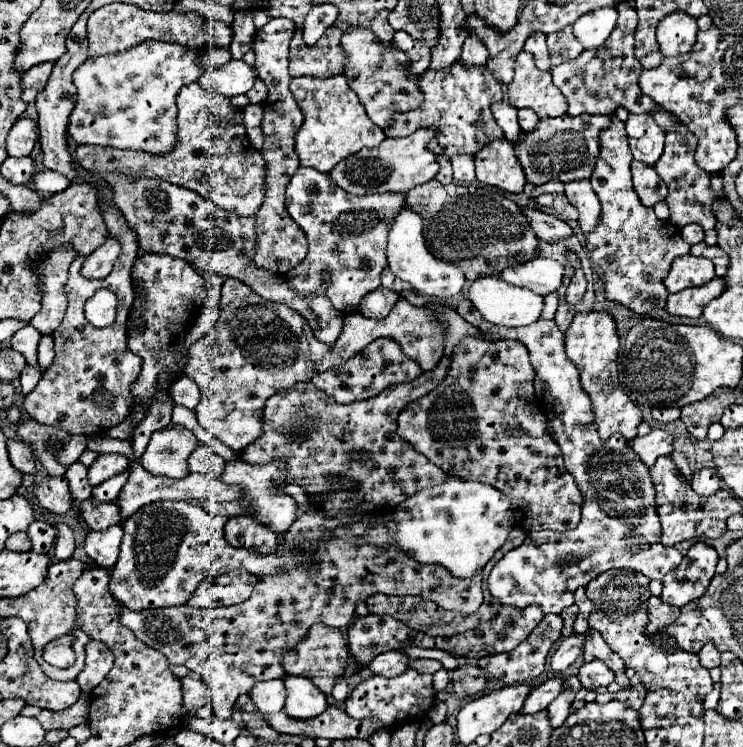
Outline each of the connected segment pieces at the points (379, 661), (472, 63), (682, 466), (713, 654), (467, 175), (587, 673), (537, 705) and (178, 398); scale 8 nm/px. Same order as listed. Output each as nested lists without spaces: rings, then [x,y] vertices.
[[[387,651],[377,655],[367,667],[375,673],[375,675],[383,675],[383,677],[395,677],[399,673],[403,673],[407,669],[407,657],[401,651]]]
[[[467,37],[463,43],[463,51],[459,55],[459,63],[467,69],[473,67],[481,67],[487,61],[487,49],[485,45],[479,45],[479,41],[475,41],[475,37]]]
[[[673,451],[669,457],[671,457],[671,461],[675,463],[675,467],[679,469],[681,477],[683,477],[687,483],[691,483],[691,475],[693,475],[693,471],[689,469],[689,459],[687,459],[681,451]]]
[[[705,643],[703,649],[699,651],[699,661],[705,669],[713,669],[719,667],[719,651],[715,649],[713,643]]]
[[[455,155],[451,157],[453,165],[453,177],[457,181],[475,181],[475,167],[473,167],[473,157],[471,155]]]
[[[593,659],[593,661],[581,665],[577,677],[581,679],[583,687],[587,687],[587,689],[599,689],[599,687],[607,687],[615,679],[615,673],[603,661]]]
[[[549,677],[547,681],[535,685],[525,699],[525,707],[519,713],[537,713],[545,709],[561,693],[561,677]]]
[[[185,375],[179,377],[177,381],[173,381],[169,393],[171,393],[171,399],[173,399],[175,405],[183,405],[183,407],[187,407],[187,409],[191,409],[191,411],[195,411],[195,407],[197,407],[199,401],[201,401],[201,391],[199,391],[199,387],[195,385],[195,381],[191,381],[191,379],[185,377]]]

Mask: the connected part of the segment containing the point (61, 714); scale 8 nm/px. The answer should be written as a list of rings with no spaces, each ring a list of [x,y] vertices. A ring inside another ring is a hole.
[[[77,701],[75,705],[71,705],[69,709],[63,709],[63,711],[47,711],[47,709],[31,707],[31,705],[25,705],[21,709],[21,715],[35,717],[47,731],[69,729],[69,727],[87,723],[87,713],[89,713],[89,701]]]

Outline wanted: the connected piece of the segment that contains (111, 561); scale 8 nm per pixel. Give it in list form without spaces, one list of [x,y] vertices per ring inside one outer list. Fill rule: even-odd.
[[[111,525],[105,531],[89,531],[85,537],[85,553],[99,567],[113,567],[119,557],[119,543],[123,537],[121,525]]]

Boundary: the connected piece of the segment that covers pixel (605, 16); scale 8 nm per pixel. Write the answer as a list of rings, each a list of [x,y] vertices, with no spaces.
[[[601,7],[579,17],[579,21],[575,21],[573,25],[573,33],[585,49],[597,49],[611,35],[615,21],[617,21],[617,9]]]

